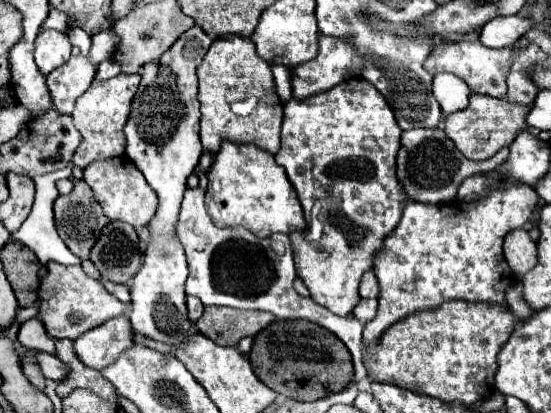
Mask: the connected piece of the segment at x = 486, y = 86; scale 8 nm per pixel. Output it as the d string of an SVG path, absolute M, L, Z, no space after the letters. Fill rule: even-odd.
M451 42L451 44L441 44L439 48L433 48L425 68L427 72L431 72L433 76L439 72L451 72L455 76L459 76L463 82L467 82L467 86L471 88L471 92L475 94L489 94L495 98L505 98L507 94L507 70L511 66L511 54L513 50L509 48L487 48L481 42Z

